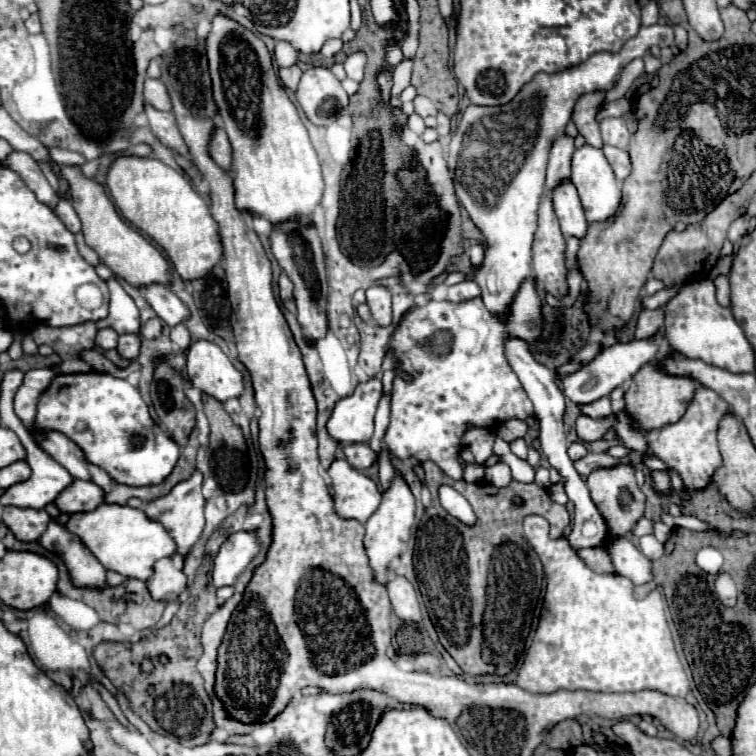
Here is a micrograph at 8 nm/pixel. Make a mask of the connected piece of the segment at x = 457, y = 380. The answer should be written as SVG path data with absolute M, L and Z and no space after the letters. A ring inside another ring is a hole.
M527 279L523 283L523 287L519 289L519 295L515 297L515 301L511 305L511 317L505 323L501 319L493 317L485 309L485 305L479 297L469 299L469 301L459 301L459 303L429 301L421 307L415 307L413 311L409 311L401 319L401 323L389 343L389 349L393 349L395 357L399 359L399 369L413 375L411 383L405 383L401 377L395 377L395 381L393 381L391 423L385 433L385 445L391 451L391 455L397 459L415 457L421 463L431 459L445 471L445 475L449 475L451 479L461 479L463 467L457 461L457 455L461 451L461 435L469 423L495 429L499 423L503 423L507 419L513 419L513 417L525 419L525 417L533 415L533 405L529 399L525 399L523 387L503 355L503 343L505 343L507 335L517 335L527 341L535 339L535 335L539 333L539 323L541 323L541 299L539 299L539 293L531 279ZM441 331L447 331L451 335L447 353L435 351L433 339Z

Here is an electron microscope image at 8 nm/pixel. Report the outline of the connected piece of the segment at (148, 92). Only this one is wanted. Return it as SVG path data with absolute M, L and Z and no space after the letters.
M145 79L145 101L161 111L171 111L171 101L165 85L159 79Z

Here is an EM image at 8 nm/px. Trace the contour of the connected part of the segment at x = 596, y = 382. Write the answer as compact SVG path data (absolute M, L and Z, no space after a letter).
M657 331L655 335L651 335L647 339L633 339L627 343L615 343L613 347L603 349L591 363L583 365L579 371L575 371L563 379L563 393L577 405L591 403L591 401L597 401L597 399L609 395L615 387L627 383L637 373L639 367L643 367L645 363L649 363L657 357L657 349L663 339L665 339L663 331Z

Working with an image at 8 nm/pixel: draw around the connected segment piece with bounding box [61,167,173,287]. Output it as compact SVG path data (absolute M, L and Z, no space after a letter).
M61 167L63 177L69 181L69 189L73 193L71 205L75 207L81 223L83 223L83 235L89 247L97 251L101 261L109 265L109 269L131 283L133 287L149 287L151 283L163 283L165 287L171 287L171 271L167 259L161 255L159 249L155 249L141 233L125 225L125 221L115 211L115 205L105 195L105 189L95 183L93 179L85 179L81 175L79 167Z

